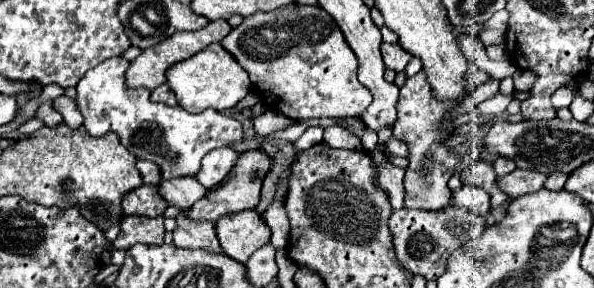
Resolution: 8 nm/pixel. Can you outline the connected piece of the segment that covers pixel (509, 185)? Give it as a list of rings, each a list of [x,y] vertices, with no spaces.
[[[516,168],[508,176],[498,176],[496,184],[500,184],[500,190],[506,192],[510,198],[518,198],[522,194],[536,192],[544,186],[546,174],[540,174],[536,170],[520,170]]]

